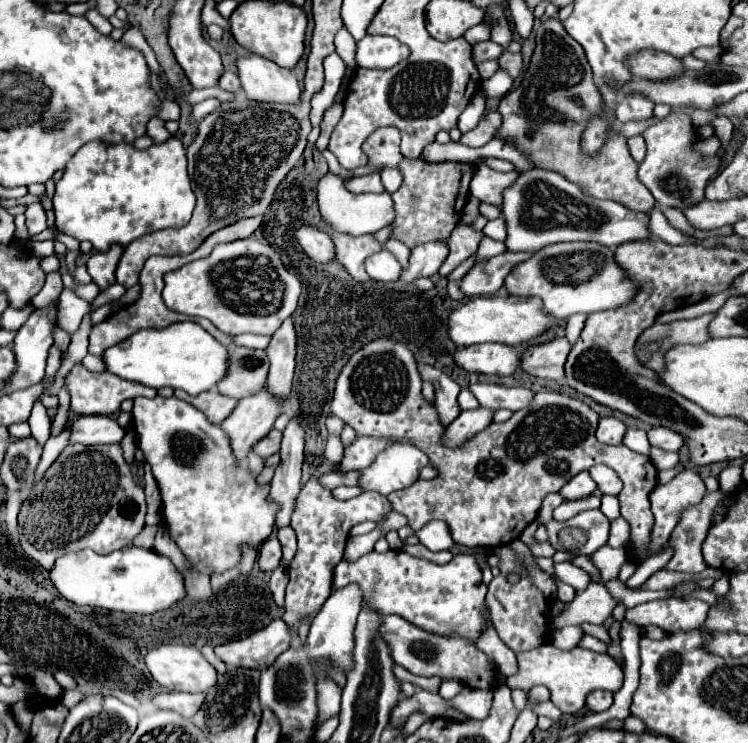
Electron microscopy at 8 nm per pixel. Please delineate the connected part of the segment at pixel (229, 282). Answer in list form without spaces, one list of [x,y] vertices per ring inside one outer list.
[[[247,238],[247,240],[235,240],[231,244],[219,244],[207,258],[195,260],[183,266],[181,270],[169,272],[165,276],[163,300],[169,310],[187,316],[203,316],[211,320],[225,334],[251,332],[251,334],[271,336],[283,324],[283,320],[295,312],[299,294],[301,294],[301,282],[295,274],[291,274],[283,266],[281,256],[271,246],[265,246],[255,238]]]

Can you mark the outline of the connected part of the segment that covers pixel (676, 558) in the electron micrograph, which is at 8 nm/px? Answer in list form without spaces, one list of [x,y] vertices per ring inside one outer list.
[[[721,490],[711,492],[699,506],[693,506],[691,510],[687,510],[687,514],[683,514],[679,526],[671,534],[671,544],[675,548],[675,554],[665,566],[667,570],[699,574],[701,570],[707,568],[701,556],[701,544],[711,526],[711,514],[721,498],[723,498]]]

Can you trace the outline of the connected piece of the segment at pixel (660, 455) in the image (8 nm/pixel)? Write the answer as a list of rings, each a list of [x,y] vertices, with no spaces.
[[[651,446],[651,450],[649,450],[649,456],[651,456],[651,462],[657,466],[657,470],[673,468],[673,466],[679,462],[679,456],[677,456],[677,452],[667,452],[667,450],[663,450],[663,448],[657,448],[657,446]]]

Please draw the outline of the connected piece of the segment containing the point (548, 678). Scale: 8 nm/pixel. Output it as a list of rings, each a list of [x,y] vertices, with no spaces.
[[[545,642],[543,646],[527,652],[517,654],[519,670],[515,676],[507,678],[507,686],[511,690],[519,688],[523,692],[529,692],[533,686],[543,684],[551,692],[551,702],[559,706],[563,714],[575,714],[585,706],[585,699],[592,690],[602,689],[616,692],[616,684],[622,684],[622,669],[613,669],[615,664],[611,656],[597,654],[585,648],[573,648],[573,650],[559,650],[551,642]]]

